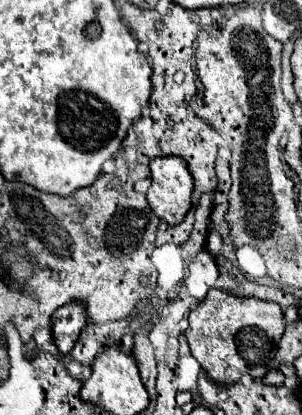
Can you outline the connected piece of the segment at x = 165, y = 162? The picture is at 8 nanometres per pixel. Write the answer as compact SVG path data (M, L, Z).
M160 156L150 160L152 186L148 188L148 204L154 214L170 226L180 224L192 208L194 180L188 172L188 162L176 156Z

